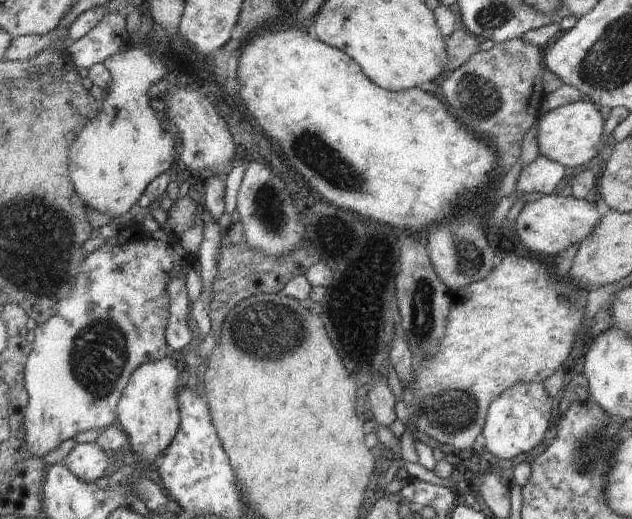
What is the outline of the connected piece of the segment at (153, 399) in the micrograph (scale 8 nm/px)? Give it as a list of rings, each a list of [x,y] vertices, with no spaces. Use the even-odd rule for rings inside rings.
[[[175,352],[158,361],[142,364],[132,372],[123,394],[120,396],[116,408],[116,421],[122,425],[129,438],[130,450],[146,463],[154,463],[158,455],[162,455],[172,443],[178,431],[181,415],[177,401],[178,377],[180,371],[176,369]]]

